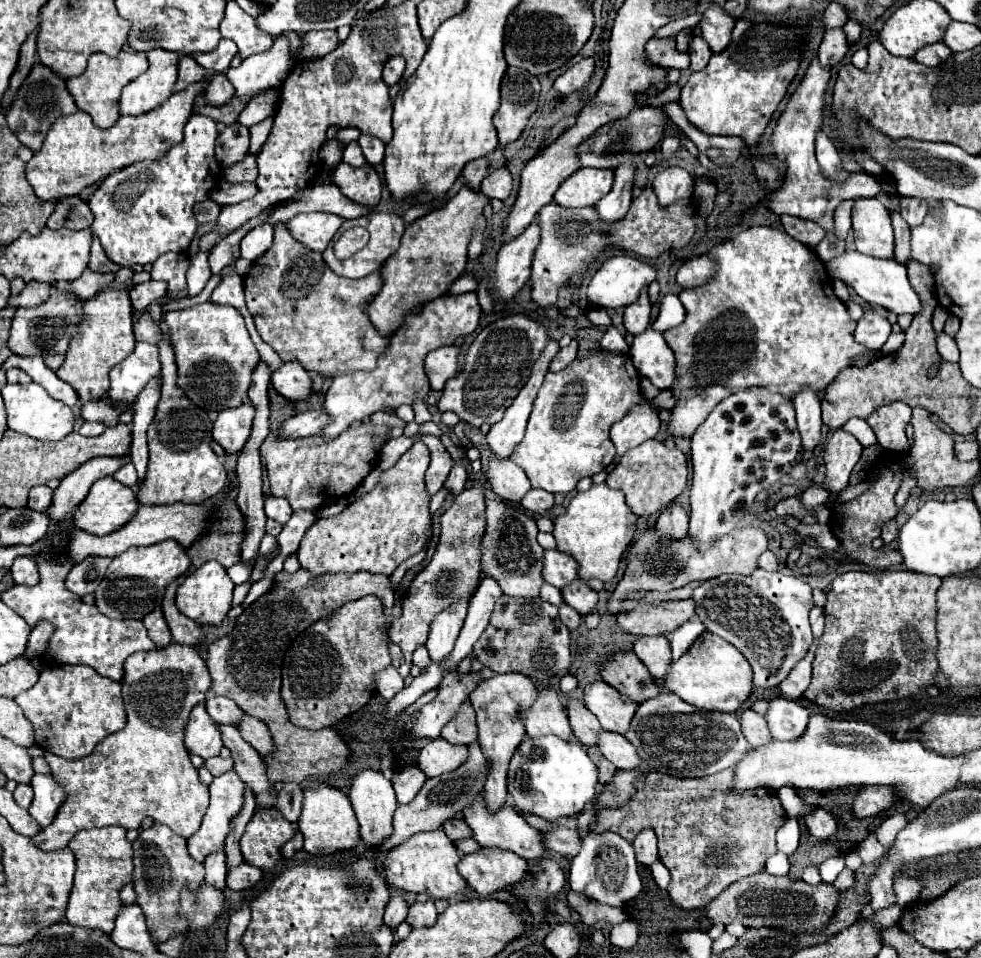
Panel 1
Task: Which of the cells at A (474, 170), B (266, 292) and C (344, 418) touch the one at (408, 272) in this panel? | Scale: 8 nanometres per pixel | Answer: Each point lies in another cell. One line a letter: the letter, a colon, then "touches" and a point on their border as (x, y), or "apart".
A: touches (472, 187)
B: touches (369, 304)
C: touches (402, 324)

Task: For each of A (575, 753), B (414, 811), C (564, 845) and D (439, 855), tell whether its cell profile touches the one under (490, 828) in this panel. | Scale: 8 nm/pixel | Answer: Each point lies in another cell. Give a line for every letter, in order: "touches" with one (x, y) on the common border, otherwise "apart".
A: touches (515, 809)
B: touches (472, 802)
C: touches (543, 841)
D: apart

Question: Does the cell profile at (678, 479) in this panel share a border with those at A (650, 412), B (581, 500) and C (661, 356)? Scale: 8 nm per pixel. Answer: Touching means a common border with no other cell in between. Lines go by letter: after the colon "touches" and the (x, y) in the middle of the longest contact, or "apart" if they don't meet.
A: touches (634, 446)
B: touches (624, 497)
C: apart

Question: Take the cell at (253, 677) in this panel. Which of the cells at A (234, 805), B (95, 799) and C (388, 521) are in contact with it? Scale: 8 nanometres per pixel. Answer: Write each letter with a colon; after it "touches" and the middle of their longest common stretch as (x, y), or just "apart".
A: apart
B: touches (209, 674)
C: touches (342, 572)

